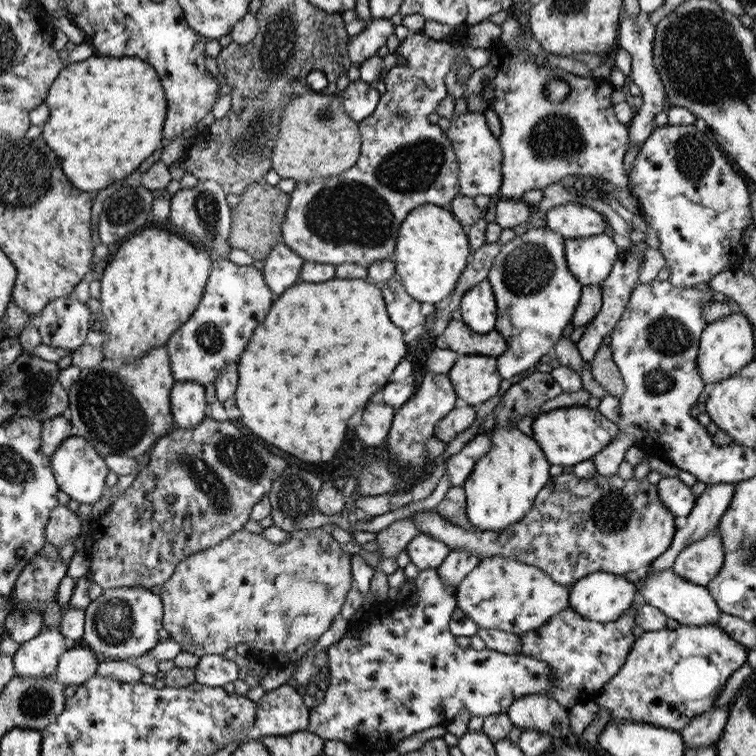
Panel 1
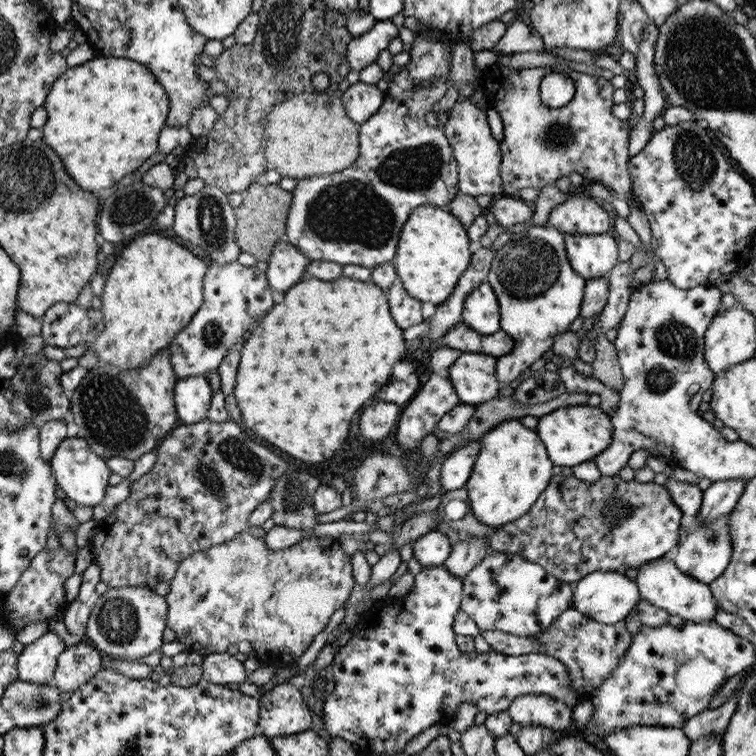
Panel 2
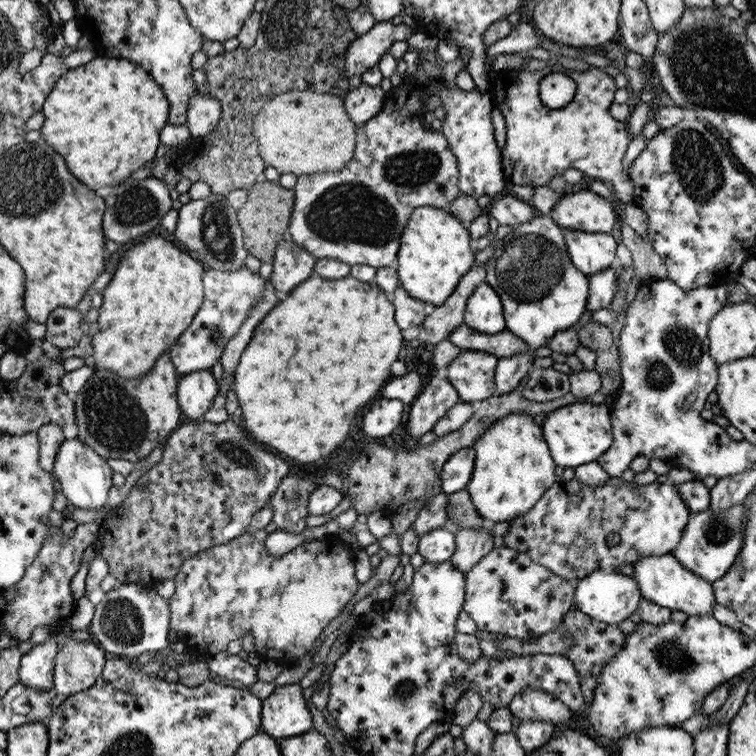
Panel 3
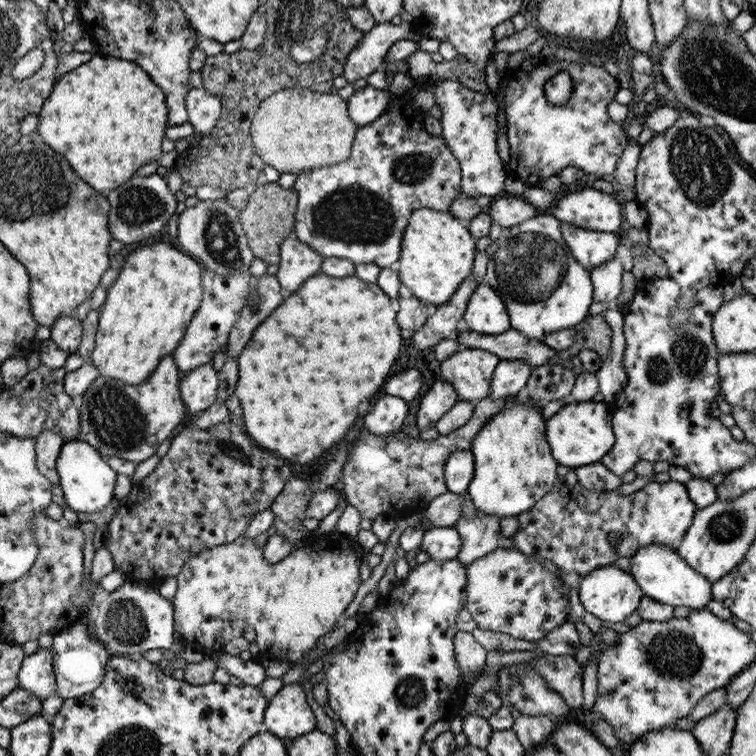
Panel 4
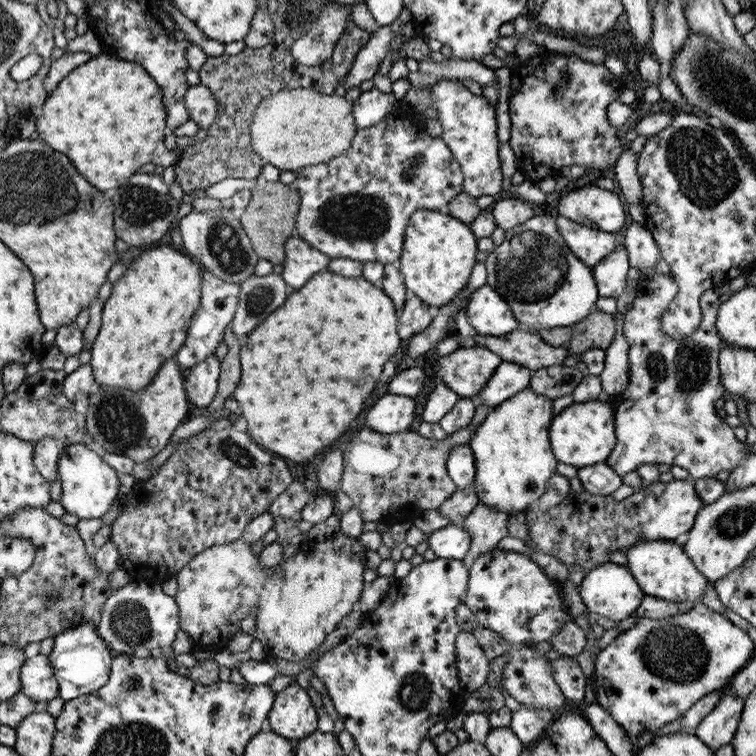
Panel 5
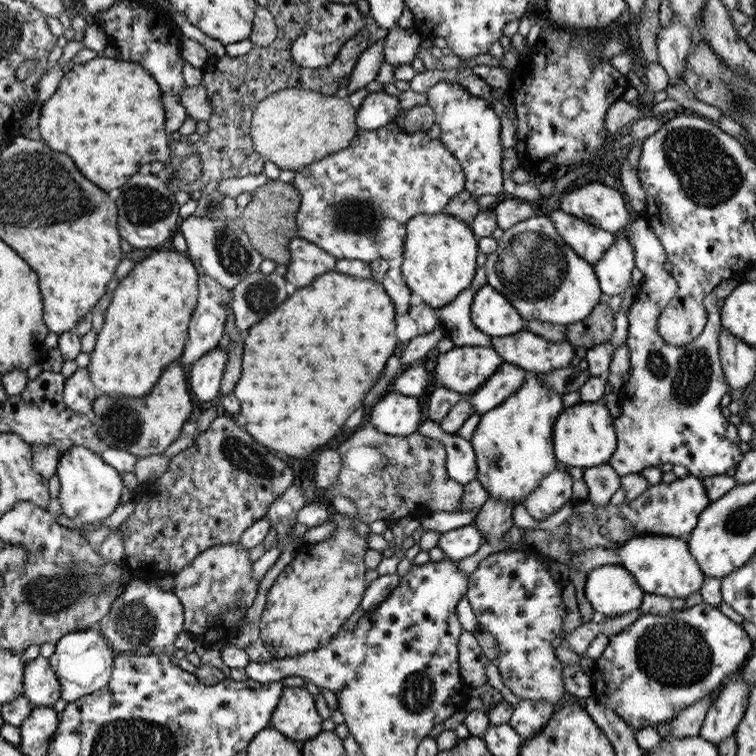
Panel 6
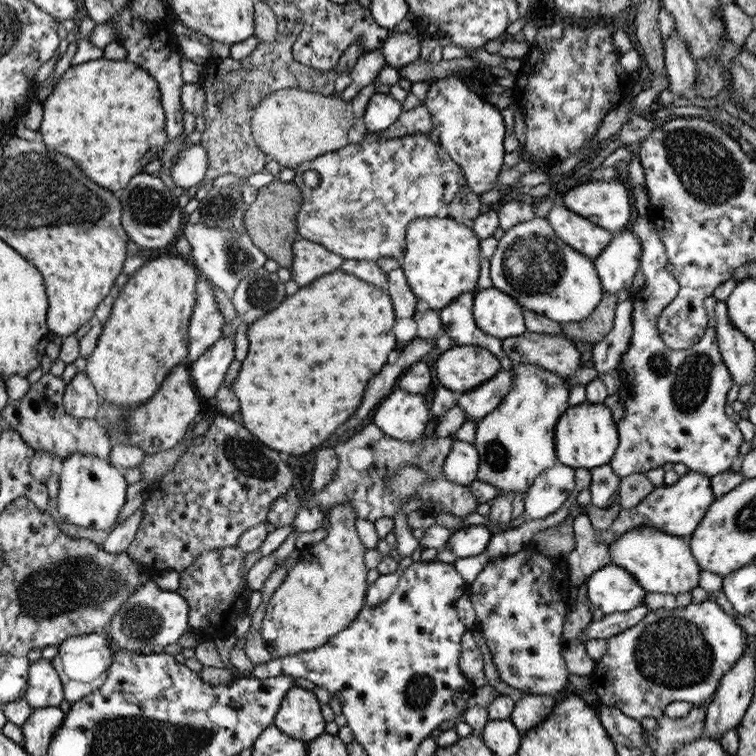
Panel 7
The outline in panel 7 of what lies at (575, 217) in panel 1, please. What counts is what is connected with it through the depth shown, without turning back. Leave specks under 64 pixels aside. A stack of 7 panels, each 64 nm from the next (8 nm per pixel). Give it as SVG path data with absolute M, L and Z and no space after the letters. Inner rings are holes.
M617 179L610 182L590 180L571 189L561 202L578 216L614 234L630 222L631 199L628 186Z

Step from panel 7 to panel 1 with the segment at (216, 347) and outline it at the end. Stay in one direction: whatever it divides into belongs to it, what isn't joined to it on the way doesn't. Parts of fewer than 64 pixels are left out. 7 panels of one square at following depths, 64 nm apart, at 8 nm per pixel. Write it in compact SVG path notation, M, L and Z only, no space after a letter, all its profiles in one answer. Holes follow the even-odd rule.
M194 380L173 384L172 413L175 428L192 428L208 416L206 386Z

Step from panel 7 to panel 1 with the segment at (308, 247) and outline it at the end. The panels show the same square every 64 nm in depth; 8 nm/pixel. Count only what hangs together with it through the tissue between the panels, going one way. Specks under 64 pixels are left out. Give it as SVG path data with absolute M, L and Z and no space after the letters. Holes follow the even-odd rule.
M278 244L264 262L263 274L272 292L281 295L287 288L300 282L300 271L305 265L302 257L294 253L286 244Z

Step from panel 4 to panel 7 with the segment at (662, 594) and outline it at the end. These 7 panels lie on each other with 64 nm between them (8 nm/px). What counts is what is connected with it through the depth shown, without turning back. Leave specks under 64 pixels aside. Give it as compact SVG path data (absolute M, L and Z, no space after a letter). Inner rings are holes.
M641 524L606 546L611 562L625 568L647 592L680 594L699 586L701 568L682 537Z

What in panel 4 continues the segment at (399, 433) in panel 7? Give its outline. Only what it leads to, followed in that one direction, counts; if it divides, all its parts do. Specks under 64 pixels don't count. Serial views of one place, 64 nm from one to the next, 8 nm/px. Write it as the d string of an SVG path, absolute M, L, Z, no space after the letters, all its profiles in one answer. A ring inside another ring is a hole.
M396 396L380 398L364 416L364 428L372 434L397 434L401 430L410 408L404 399Z

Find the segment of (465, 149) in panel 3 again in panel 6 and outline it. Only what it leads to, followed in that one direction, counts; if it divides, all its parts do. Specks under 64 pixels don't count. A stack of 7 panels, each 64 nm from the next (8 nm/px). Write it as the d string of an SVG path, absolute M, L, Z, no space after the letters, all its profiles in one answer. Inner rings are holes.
M439 81L426 93L427 104L434 110L435 124L442 132L440 142L462 165L465 190L477 198L482 194L502 193L504 149L500 139L501 118L491 108L490 103L472 95L459 82Z

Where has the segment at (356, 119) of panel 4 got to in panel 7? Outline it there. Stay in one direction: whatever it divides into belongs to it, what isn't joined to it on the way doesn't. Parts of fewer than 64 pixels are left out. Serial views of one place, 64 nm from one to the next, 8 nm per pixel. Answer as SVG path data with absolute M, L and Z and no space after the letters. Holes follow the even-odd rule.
M374 93L366 106L362 120L370 133L380 133L394 124L403 112L403 103L389 93Z

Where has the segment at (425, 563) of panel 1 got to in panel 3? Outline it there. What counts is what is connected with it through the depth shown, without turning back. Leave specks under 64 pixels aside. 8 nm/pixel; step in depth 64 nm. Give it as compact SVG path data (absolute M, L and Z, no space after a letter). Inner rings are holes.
M436 528L426 534L419 535L417 552L422 555L425 562L446 562L455 550L455 536L448 530Z

